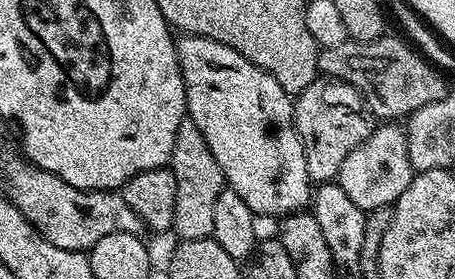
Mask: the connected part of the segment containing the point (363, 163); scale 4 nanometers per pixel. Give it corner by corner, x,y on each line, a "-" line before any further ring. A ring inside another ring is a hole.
386,121
375,126
374,132
363,141
340,165
336,182
348,198
364,212
375,211
381,207
390,207
408,189
416,172
408,157
408,141
405,126
394,121

